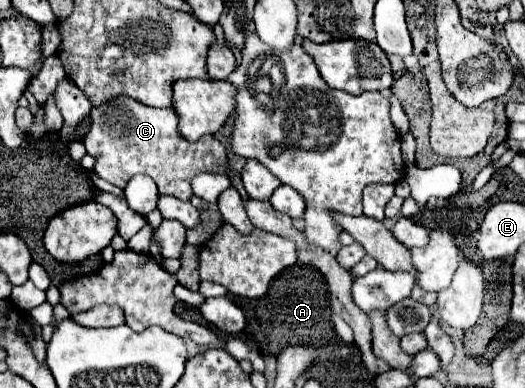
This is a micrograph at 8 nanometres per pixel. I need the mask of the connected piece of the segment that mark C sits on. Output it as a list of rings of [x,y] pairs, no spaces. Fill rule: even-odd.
[[[118,97],[108,105],[92,109],[92,125],[84,137],[84,145],[86,151],[96,159],[96,175],[100,175],[104,181],[124,189],[134,175],[146,173],[156,181],[162,195],[172,195],[182,201],[190,201],[192,197],[192,177],[198,173],[216,171],[216,163],[228,161],[226,147],[214,135],[204,135],[194,143],[182,139],[178,133],[178,115],[174,109],[146,107],[128,97]],[[118,115],[124,125],[116,123]]]

